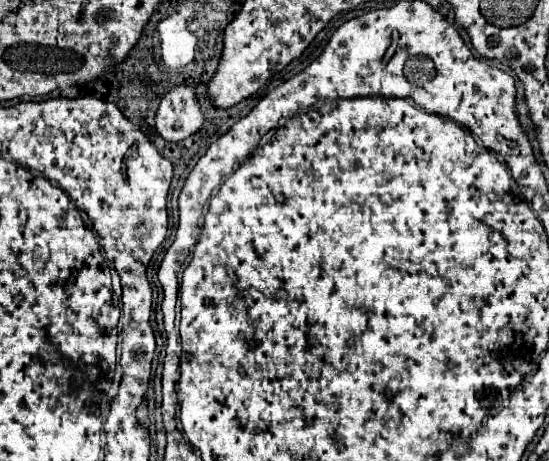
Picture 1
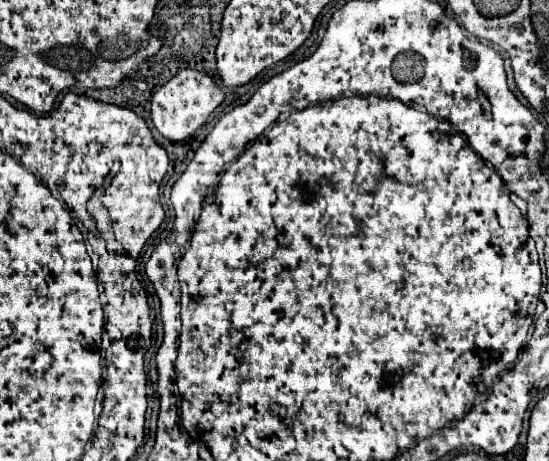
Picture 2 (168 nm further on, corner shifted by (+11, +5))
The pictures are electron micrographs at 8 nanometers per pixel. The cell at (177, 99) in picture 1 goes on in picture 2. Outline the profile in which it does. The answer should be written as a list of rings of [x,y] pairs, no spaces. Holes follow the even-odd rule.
[[[181,70],[167,84],[163,84],[151,98],[151,120],[153,126],[171,142],[181,142],[189,138],[207,118],[209,114],[223,102],[225,94],[211,80],[211,76],[197,70]]]

